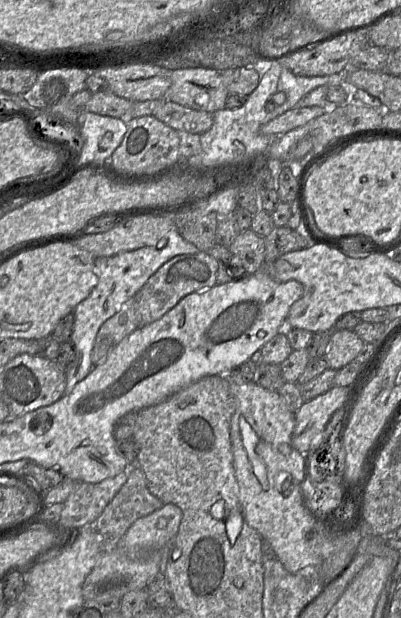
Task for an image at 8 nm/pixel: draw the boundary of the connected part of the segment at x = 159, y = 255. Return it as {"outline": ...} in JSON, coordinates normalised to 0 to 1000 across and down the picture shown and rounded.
{"outline":[[[426,371],[389,398],[367,398],[342,405],[304,408],[274,416],[237,417],[244,458],[222,479],[185,500],[185,528],[175,553],[187,566],[185,586],[162,599],[162,638],[177,636],[187,623],[229,599],[229,566],[239,542],[254,524],[287,510],[322,484],[337,481],[369,451],[419,421],[451,411],[484,411],[494,401],[464,390],[441,371]]]}

